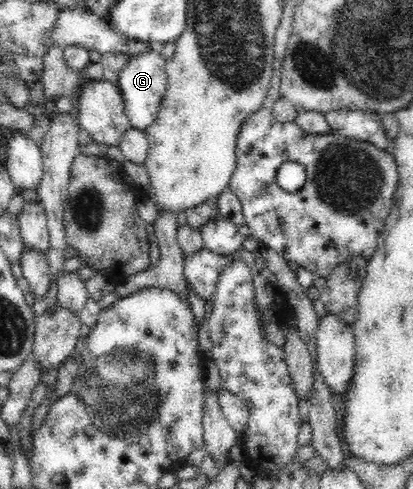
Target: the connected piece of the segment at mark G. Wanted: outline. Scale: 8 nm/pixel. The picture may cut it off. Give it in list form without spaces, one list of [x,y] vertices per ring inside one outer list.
[[[146,51],[131,57],[126,67],[120,72],[117,86],[122,92],[125,114],[130,119],[131,127],[145,130],[154,123],[159,103],[167,88],[166,58],[158,51]]]

